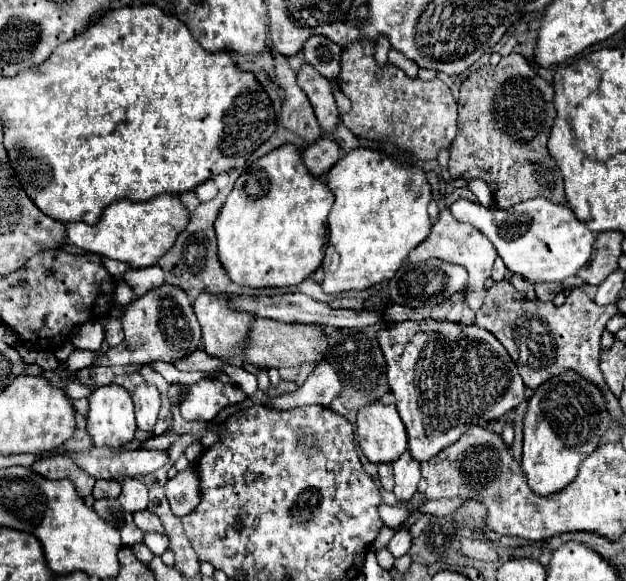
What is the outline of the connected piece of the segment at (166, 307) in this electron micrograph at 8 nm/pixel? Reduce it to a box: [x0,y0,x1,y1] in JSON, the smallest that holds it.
[96,283,200,365]

